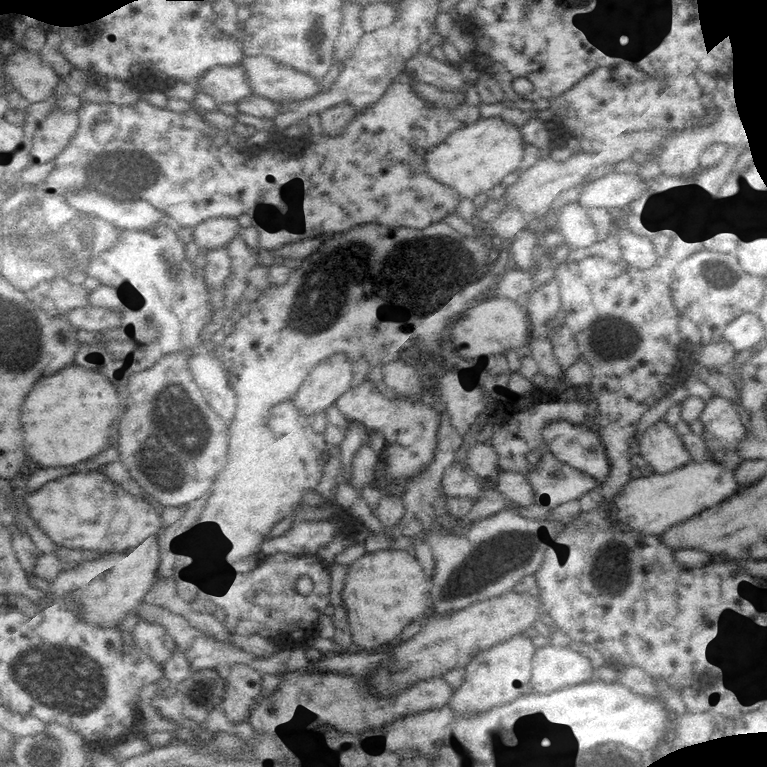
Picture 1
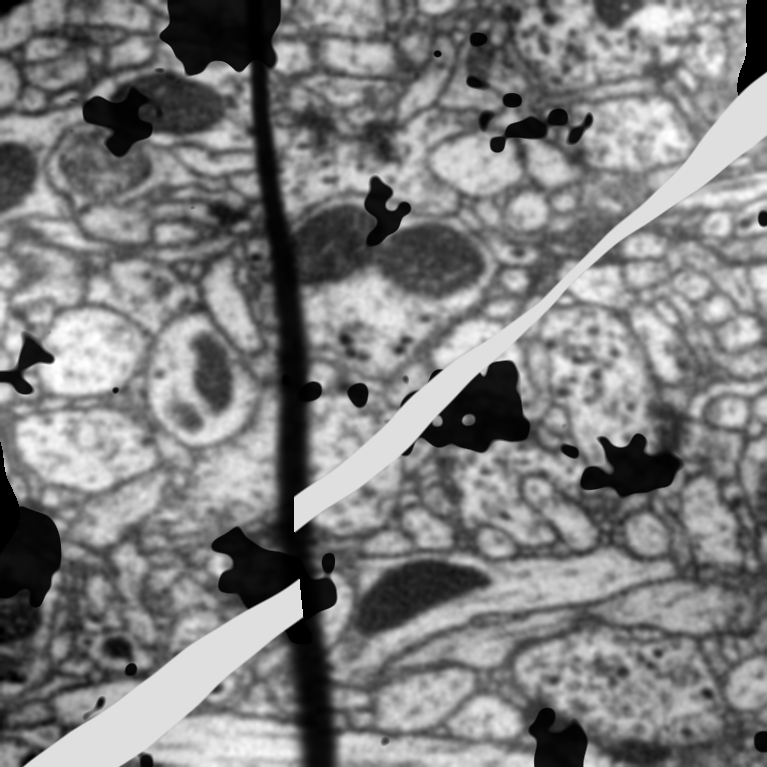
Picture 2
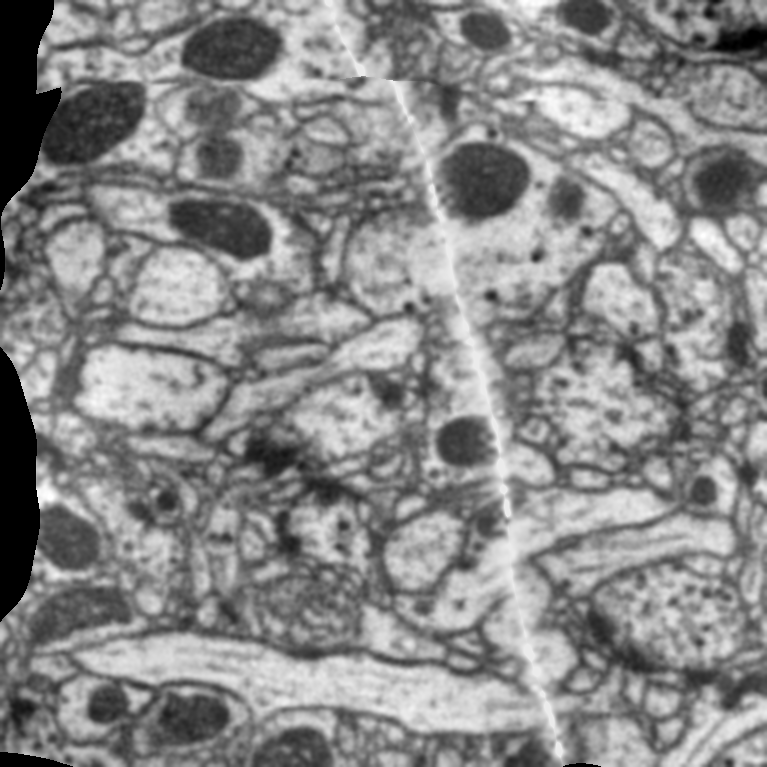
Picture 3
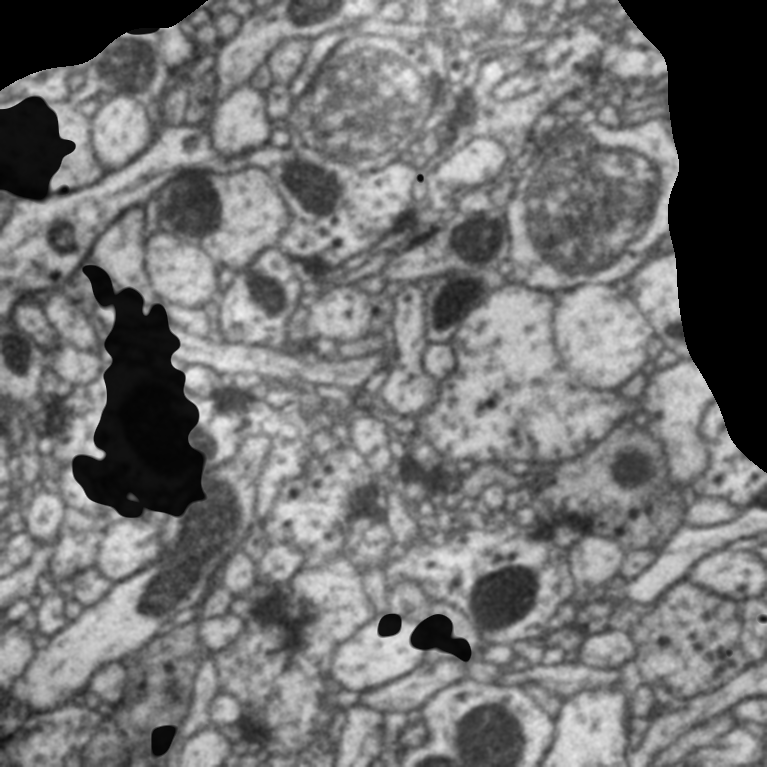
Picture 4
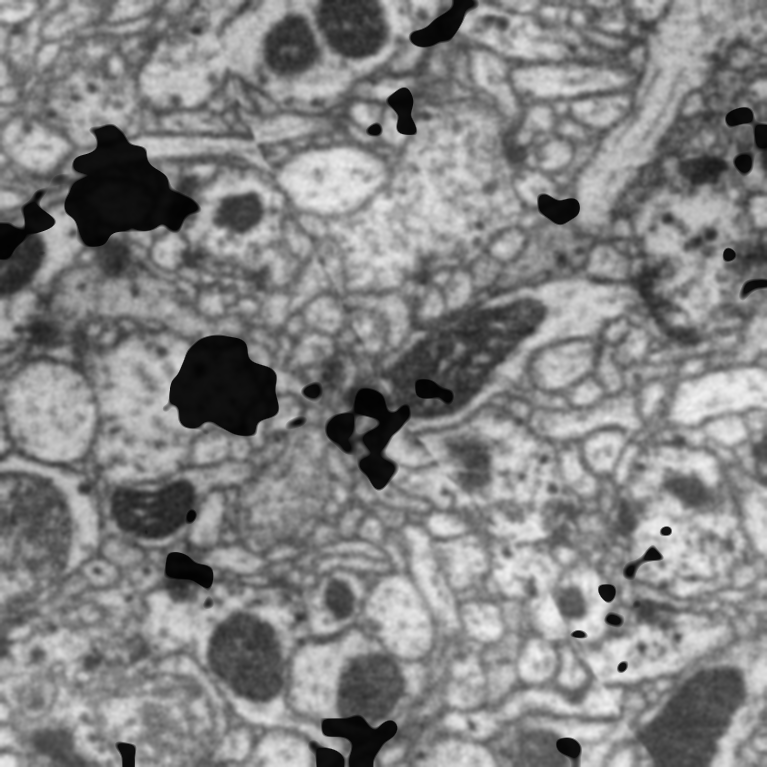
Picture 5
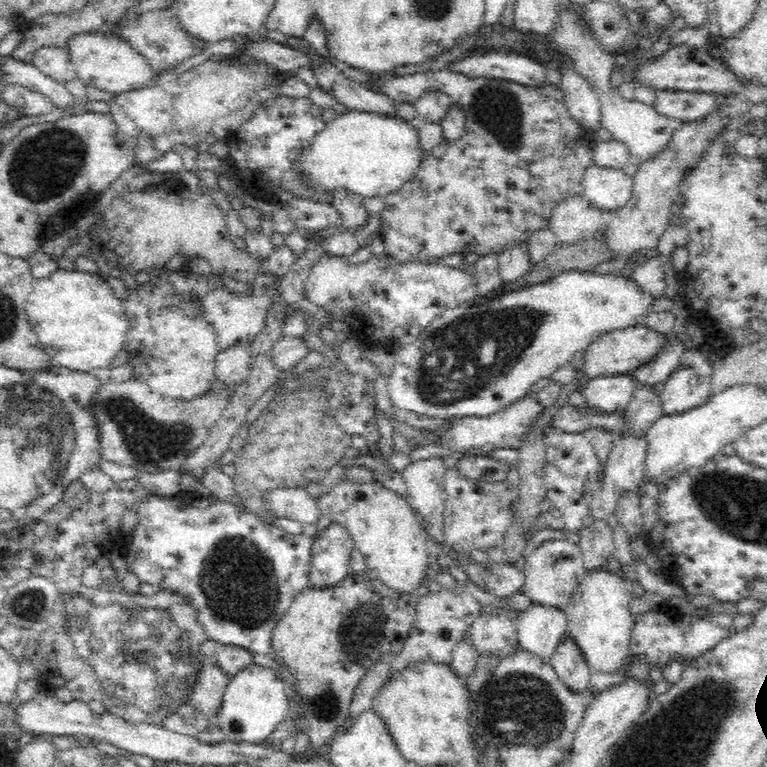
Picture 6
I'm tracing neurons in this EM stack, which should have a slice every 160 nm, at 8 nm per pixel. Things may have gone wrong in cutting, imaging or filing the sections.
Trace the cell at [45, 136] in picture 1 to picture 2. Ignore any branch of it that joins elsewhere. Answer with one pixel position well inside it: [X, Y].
[138, 50]

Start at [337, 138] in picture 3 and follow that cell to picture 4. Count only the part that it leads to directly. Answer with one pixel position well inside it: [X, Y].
[594, 560]

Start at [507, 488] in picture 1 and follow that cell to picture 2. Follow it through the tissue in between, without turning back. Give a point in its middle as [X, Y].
[494, 544]

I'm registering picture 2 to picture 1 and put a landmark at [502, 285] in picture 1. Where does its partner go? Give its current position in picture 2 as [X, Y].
[469, 309]

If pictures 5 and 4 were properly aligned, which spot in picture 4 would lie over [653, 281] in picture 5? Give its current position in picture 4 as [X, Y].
[62, 672]

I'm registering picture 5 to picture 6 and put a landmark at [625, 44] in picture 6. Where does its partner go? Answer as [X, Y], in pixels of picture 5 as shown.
[554, 51]

